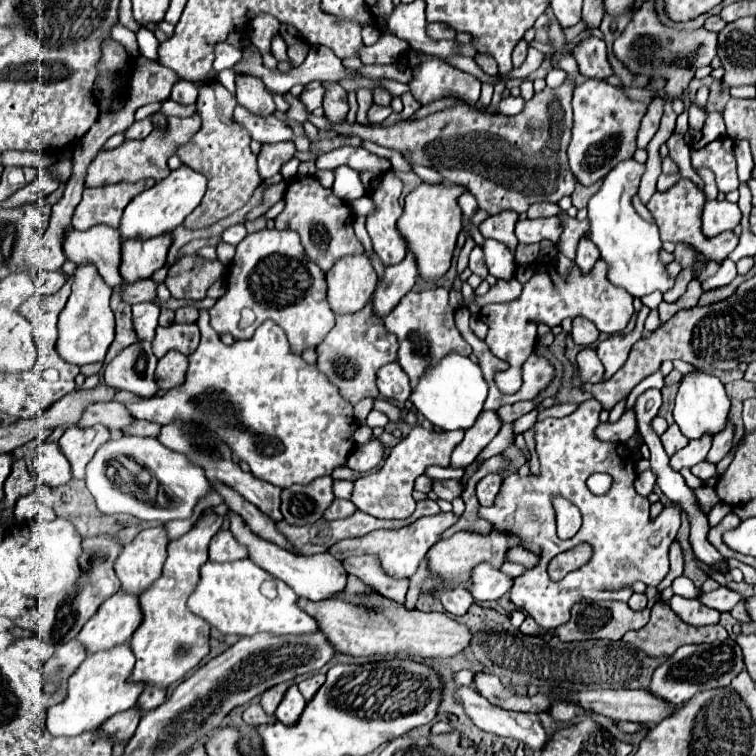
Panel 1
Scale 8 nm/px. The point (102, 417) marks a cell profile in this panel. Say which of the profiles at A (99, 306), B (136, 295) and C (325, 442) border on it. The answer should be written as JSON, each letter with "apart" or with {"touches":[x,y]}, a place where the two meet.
{"A":"apart","B":"apart","C":{"touches":[130,412]}}

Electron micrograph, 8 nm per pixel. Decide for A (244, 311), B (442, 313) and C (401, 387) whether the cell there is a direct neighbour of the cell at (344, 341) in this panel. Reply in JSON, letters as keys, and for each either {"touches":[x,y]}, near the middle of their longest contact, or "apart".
{"A":{"touches":[328,332]},"B":{"touches":[393,337]},"C":{"touches":[376,375]}}

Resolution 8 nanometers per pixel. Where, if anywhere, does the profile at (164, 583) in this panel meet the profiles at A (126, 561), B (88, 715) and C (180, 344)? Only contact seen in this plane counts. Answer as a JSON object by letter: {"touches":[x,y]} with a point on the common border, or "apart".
{"A":{"touches":[161,571]},"B":{"touches":[133,666]},"C":"apart"}

